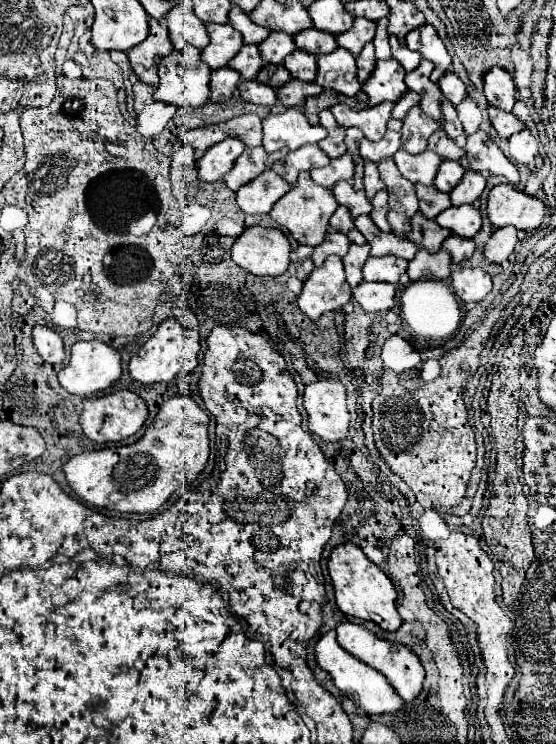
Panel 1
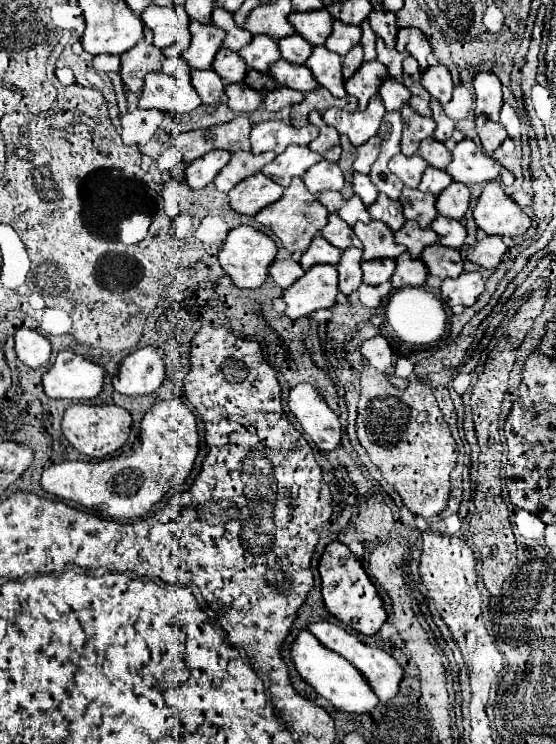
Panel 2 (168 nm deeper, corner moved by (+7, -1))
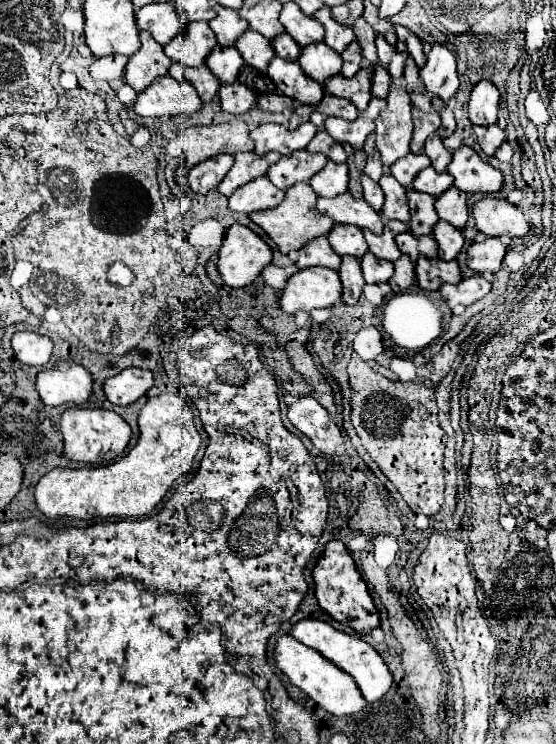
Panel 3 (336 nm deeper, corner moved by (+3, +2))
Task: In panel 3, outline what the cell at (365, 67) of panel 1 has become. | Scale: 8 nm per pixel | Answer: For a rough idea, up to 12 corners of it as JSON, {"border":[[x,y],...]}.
{"border":[[352,42],[344,54],[340,74],[352,78],[362,68],[360,44]]}

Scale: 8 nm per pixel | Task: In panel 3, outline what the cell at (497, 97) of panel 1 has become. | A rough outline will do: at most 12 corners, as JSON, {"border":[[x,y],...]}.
{"border":[[488,80],[472,86],[468,112],[478,126],[496,124],[500,92]]}

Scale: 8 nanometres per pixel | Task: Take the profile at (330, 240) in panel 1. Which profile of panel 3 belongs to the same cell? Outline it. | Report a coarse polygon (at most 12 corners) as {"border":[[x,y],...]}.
{"border":[[316,238],[298,250],[296,266],[340,268],[342,258],[326,238]]}

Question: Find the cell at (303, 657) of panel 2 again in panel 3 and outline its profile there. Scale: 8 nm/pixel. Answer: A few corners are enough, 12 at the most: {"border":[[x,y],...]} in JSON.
{"border":[[288,634],[274,664],[316,706],[350,716],[366,706],[352,676]]}

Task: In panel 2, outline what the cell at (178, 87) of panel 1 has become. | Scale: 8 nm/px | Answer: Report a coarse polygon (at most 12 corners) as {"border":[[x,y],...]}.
{"border":[[148,73],[140,109],[190,113],[200,97],[188,75]]}

